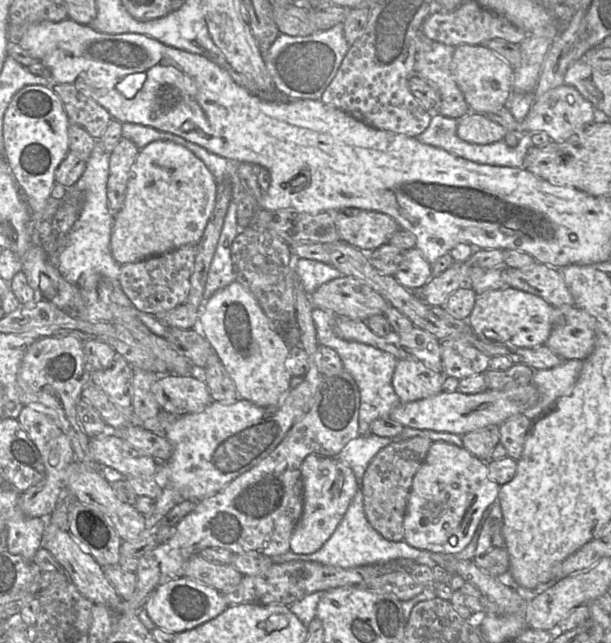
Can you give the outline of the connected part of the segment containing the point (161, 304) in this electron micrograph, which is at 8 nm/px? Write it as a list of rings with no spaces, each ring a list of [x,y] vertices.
[[[189,244],[164,254],[123,264],[119,273],[120,286],[139,311],[152,315],[165,314],[187,301],[196,252],[197,245]]]

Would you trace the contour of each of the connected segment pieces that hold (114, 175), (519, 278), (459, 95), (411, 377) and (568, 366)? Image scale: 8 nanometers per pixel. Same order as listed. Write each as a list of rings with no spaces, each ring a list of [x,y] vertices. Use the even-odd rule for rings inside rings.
[[[122,138],[110,153],[107,200],[113,217],[124,204],[130,170],[139,151],[140,149],[131,140]]]
[[[539,262],[526,268],[507,267],[503,271],[503,279],[506,286],[539,296],[553,307],[575,305],[574,298],[556,267]]]
[[[433,41],[429,51],[416,54],[415,73],[438,91],[441,100],[438,113],[446,117],[461,119],[469,114],[471,109],[451,71],[454,48]]]
[[[399,359],[392,376],[392,386],[402,403],[431,397],[442,392],[442,372],[415,359]]]
[[[583,360],[563,361],[549,369],[535,369],[531,382],[537,387],[540,398],[533,407],[523,414],[533,420],[549,408],[559,397],[569,395],[580,375]]]

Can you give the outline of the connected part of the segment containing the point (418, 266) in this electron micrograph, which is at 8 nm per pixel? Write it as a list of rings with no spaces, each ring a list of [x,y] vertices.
[[[417,248],[406,250],[395,273],[397,281],[411,291],[420,291],[432,277],[432,265]]]

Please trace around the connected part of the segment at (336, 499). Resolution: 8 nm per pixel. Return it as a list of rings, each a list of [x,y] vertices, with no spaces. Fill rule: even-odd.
[[[310,454],[302,461],[300,470],[303,481],[303,510],[290,538],[290,551],[312,554],[333,534],[359,485],[351,468],[337,457]]]

